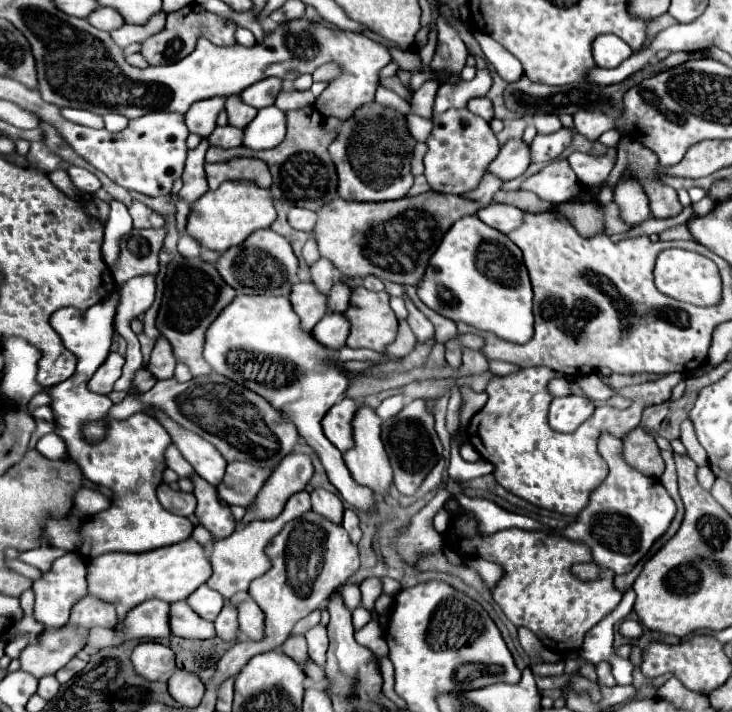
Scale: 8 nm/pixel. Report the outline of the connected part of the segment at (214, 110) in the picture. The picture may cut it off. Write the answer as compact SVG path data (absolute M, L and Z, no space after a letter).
M207 99L207 103L195 103L185 115L189 133L195 133L199 137L211 135L211 131L215 129L217 113L223 109L223 103L225 99Z

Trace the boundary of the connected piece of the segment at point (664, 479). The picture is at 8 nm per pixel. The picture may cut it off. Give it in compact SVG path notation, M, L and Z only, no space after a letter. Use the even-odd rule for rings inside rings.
M661 451L663 453L663 459L665 459L665 473L661 475L661 483L663 483L663 487L667 489L667 493L673 497L673 501L677 503L677 515L675 515L675 519L679 519L679 517L683 517L683 513L685 513L685 509L683 509L683 501L681 501L681 497L679 497L679 493L677 493L677 475L675 475L675 459L673 459L673 453L669 453L669 451Z

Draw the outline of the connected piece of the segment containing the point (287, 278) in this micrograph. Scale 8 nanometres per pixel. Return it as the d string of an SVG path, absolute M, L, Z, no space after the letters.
M259 229L239 247L227 249L215 267L229 287L247 295L289 295L293 283L297 281L297 257L293 255L287 239L271 229Z

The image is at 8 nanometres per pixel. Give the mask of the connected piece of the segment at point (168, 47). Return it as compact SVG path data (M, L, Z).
M193 3L193 5L187 5L181 11L169 13L167 15L167 25L163 27L163 31L159 31L159 33L151 35L149 39L145 39L141 43L139 53L145 57L145 61L149 65L169 65L169 63L175 63L175 61L187 57L195 49L195 41L197 41L199 35L209 35L211 43L235 45L235 29L237 29L235 23L231 23L223 17L217 17L215 13L205 11L199 3Z

